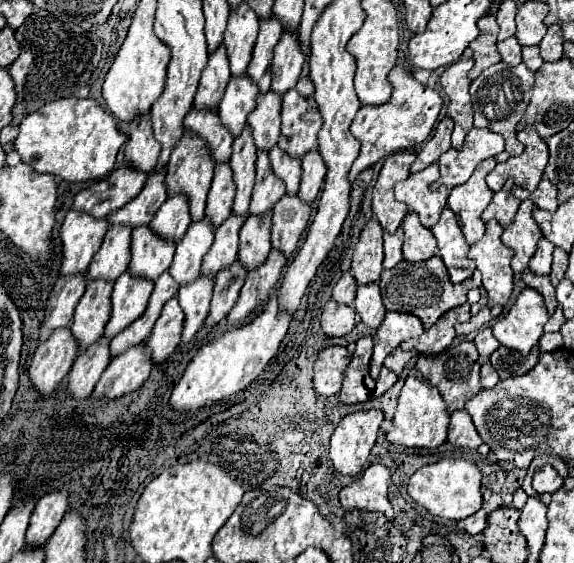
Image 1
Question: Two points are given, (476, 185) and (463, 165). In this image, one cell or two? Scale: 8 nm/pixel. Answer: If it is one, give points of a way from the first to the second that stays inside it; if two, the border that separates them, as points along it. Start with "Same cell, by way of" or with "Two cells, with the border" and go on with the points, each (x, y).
Two cells, with the border (450, 190), (466, 183), (474, 174), (475, 168), (482, 161), (495, 158)

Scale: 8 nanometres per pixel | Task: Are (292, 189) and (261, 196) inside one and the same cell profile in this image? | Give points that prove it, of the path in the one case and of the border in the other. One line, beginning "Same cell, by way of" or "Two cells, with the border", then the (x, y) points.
Two cells, with the border (268, 152), (270, 167), (272, 168), (274, 175), (276, 175), (278, 179), (281, 179), (284, 182), (286, 195)

